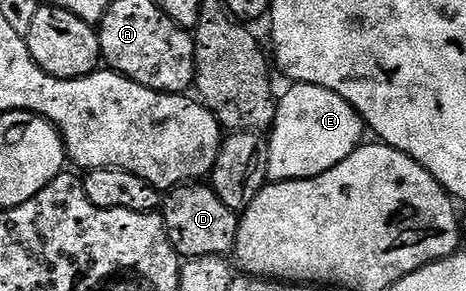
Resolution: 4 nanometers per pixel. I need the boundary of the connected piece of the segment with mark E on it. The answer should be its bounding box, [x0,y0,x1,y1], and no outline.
[266,83,364,183]

